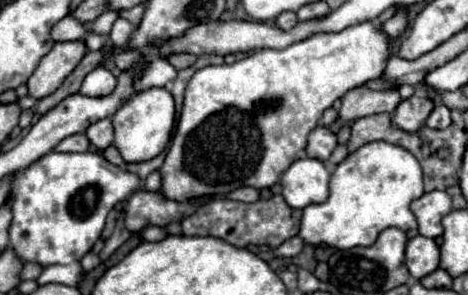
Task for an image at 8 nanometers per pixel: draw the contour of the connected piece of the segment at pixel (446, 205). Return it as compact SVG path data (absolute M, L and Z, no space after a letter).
M430 191L424 193L420 199L412 201L412 213L418 219L418 231L424 237L438 237L442 235L442 217L452 211L452 199L446 191Z

